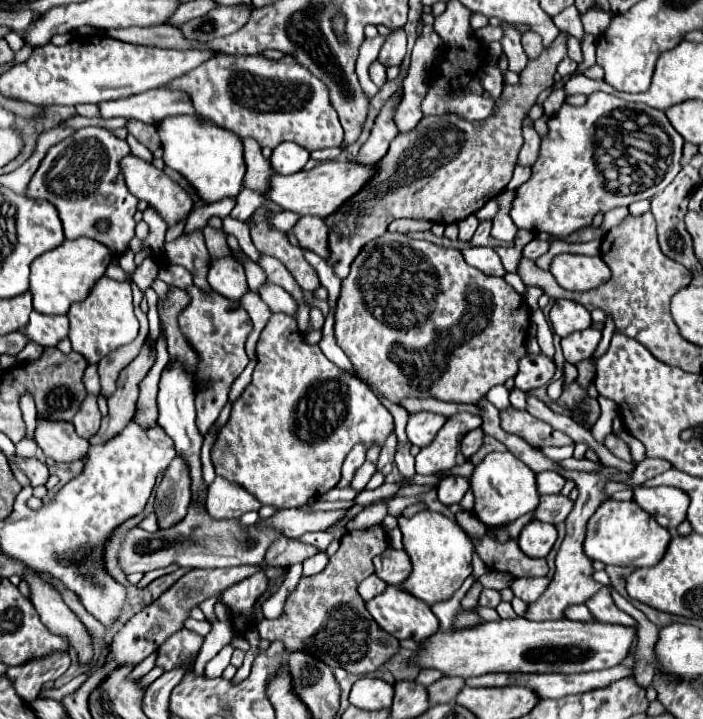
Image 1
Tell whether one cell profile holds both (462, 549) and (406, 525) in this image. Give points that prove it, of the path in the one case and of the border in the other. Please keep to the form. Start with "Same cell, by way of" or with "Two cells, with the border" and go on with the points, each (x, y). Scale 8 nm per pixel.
Same cell, by way of (448, 549)

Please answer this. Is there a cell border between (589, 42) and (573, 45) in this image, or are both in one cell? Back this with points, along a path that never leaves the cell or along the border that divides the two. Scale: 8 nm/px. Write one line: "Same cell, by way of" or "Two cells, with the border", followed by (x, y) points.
Two cells, with the border (579, 66), (583, 63), (584, 60), (584, 56), (581, 50), (581, 42)

